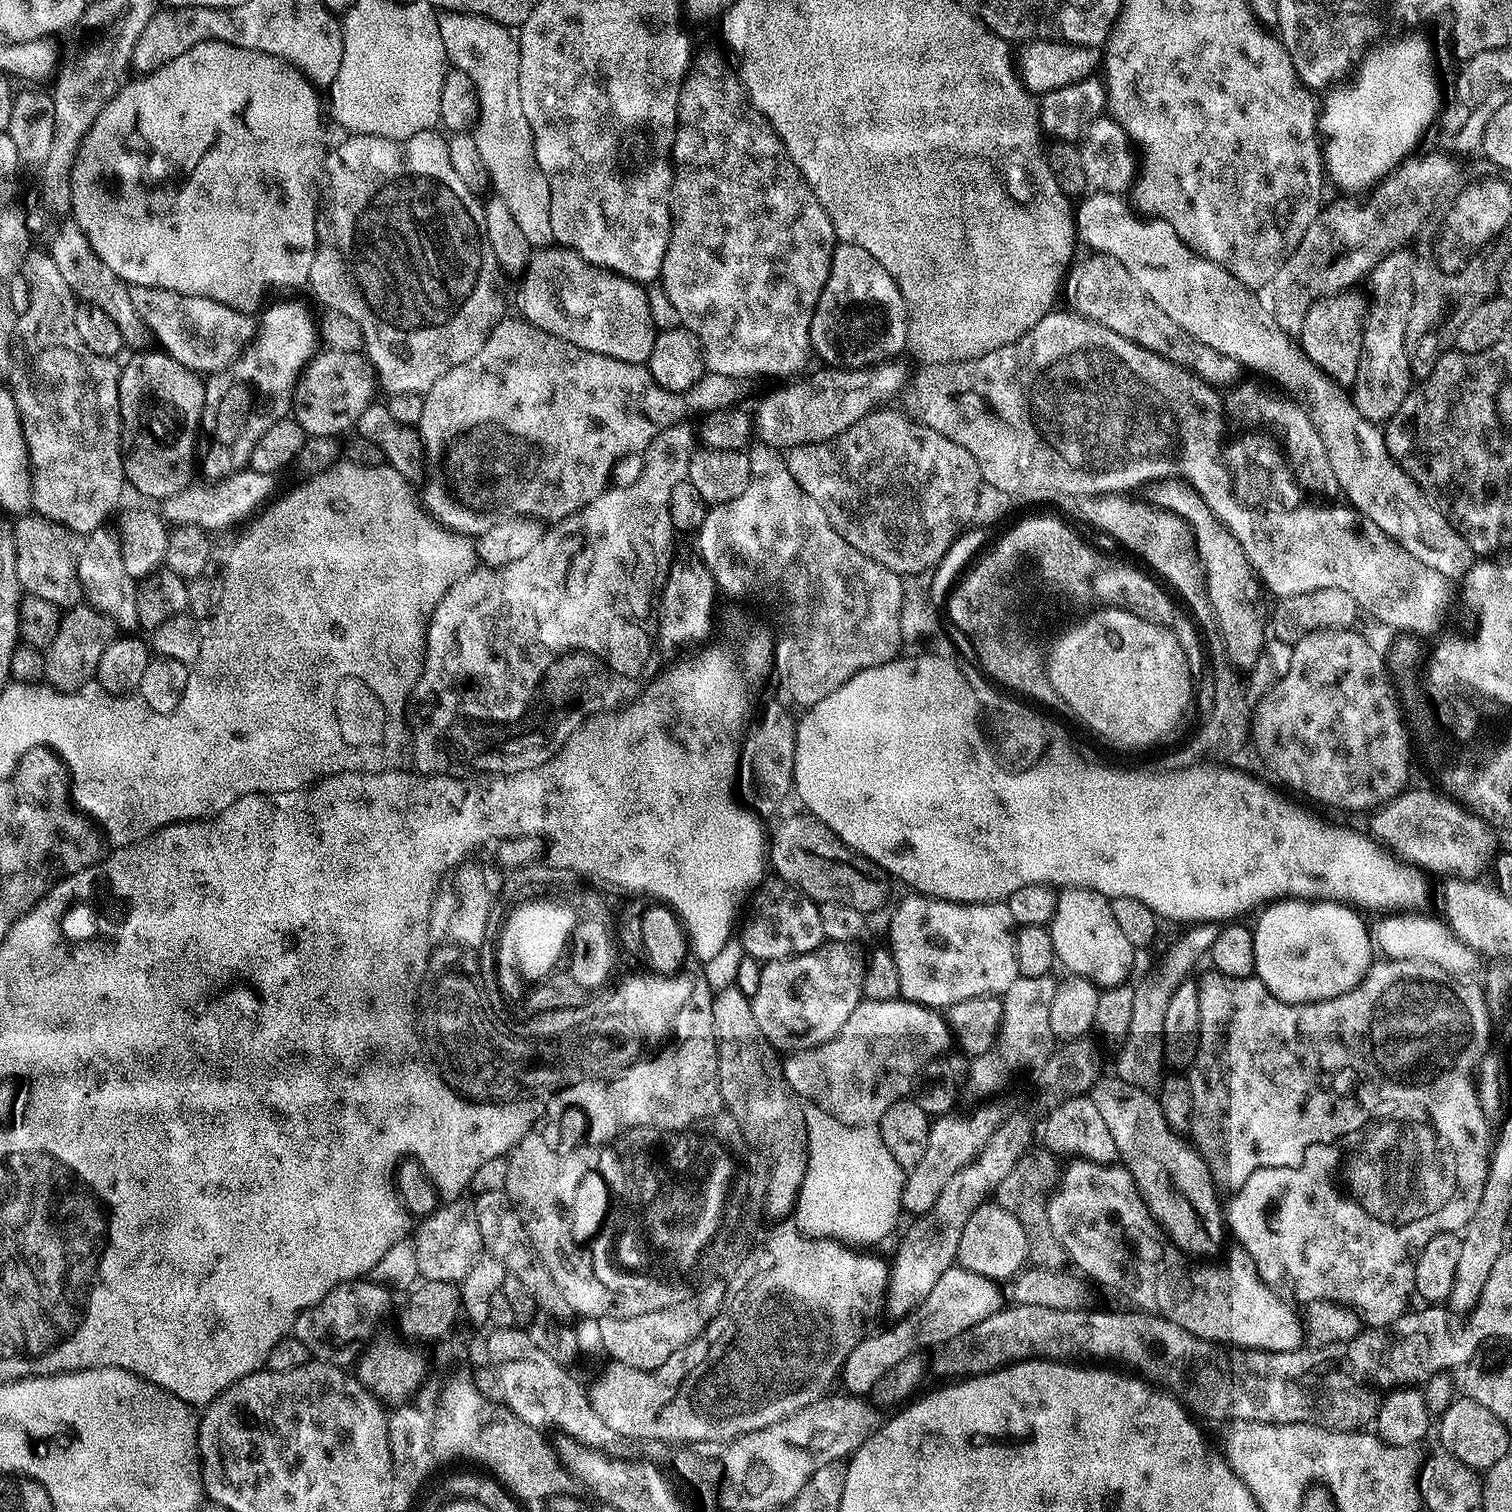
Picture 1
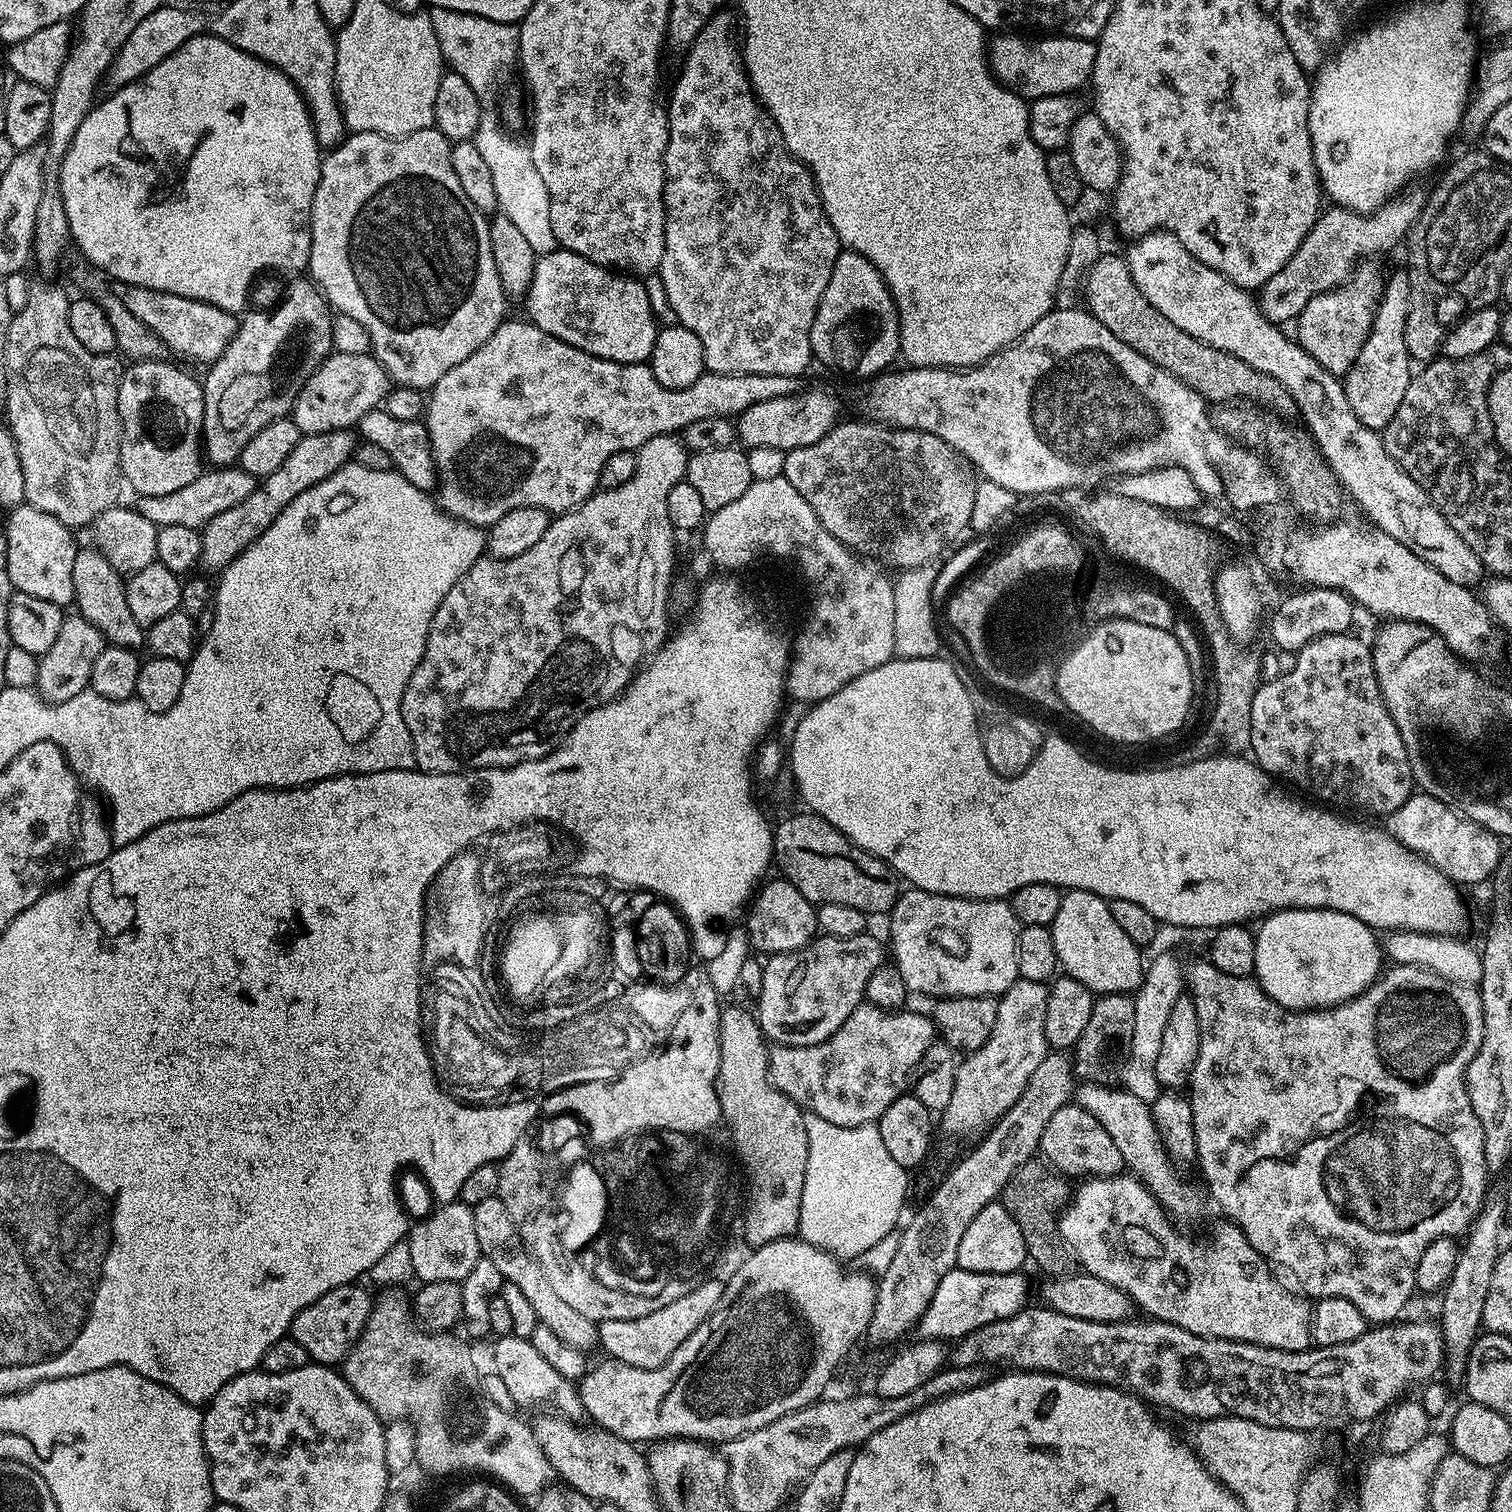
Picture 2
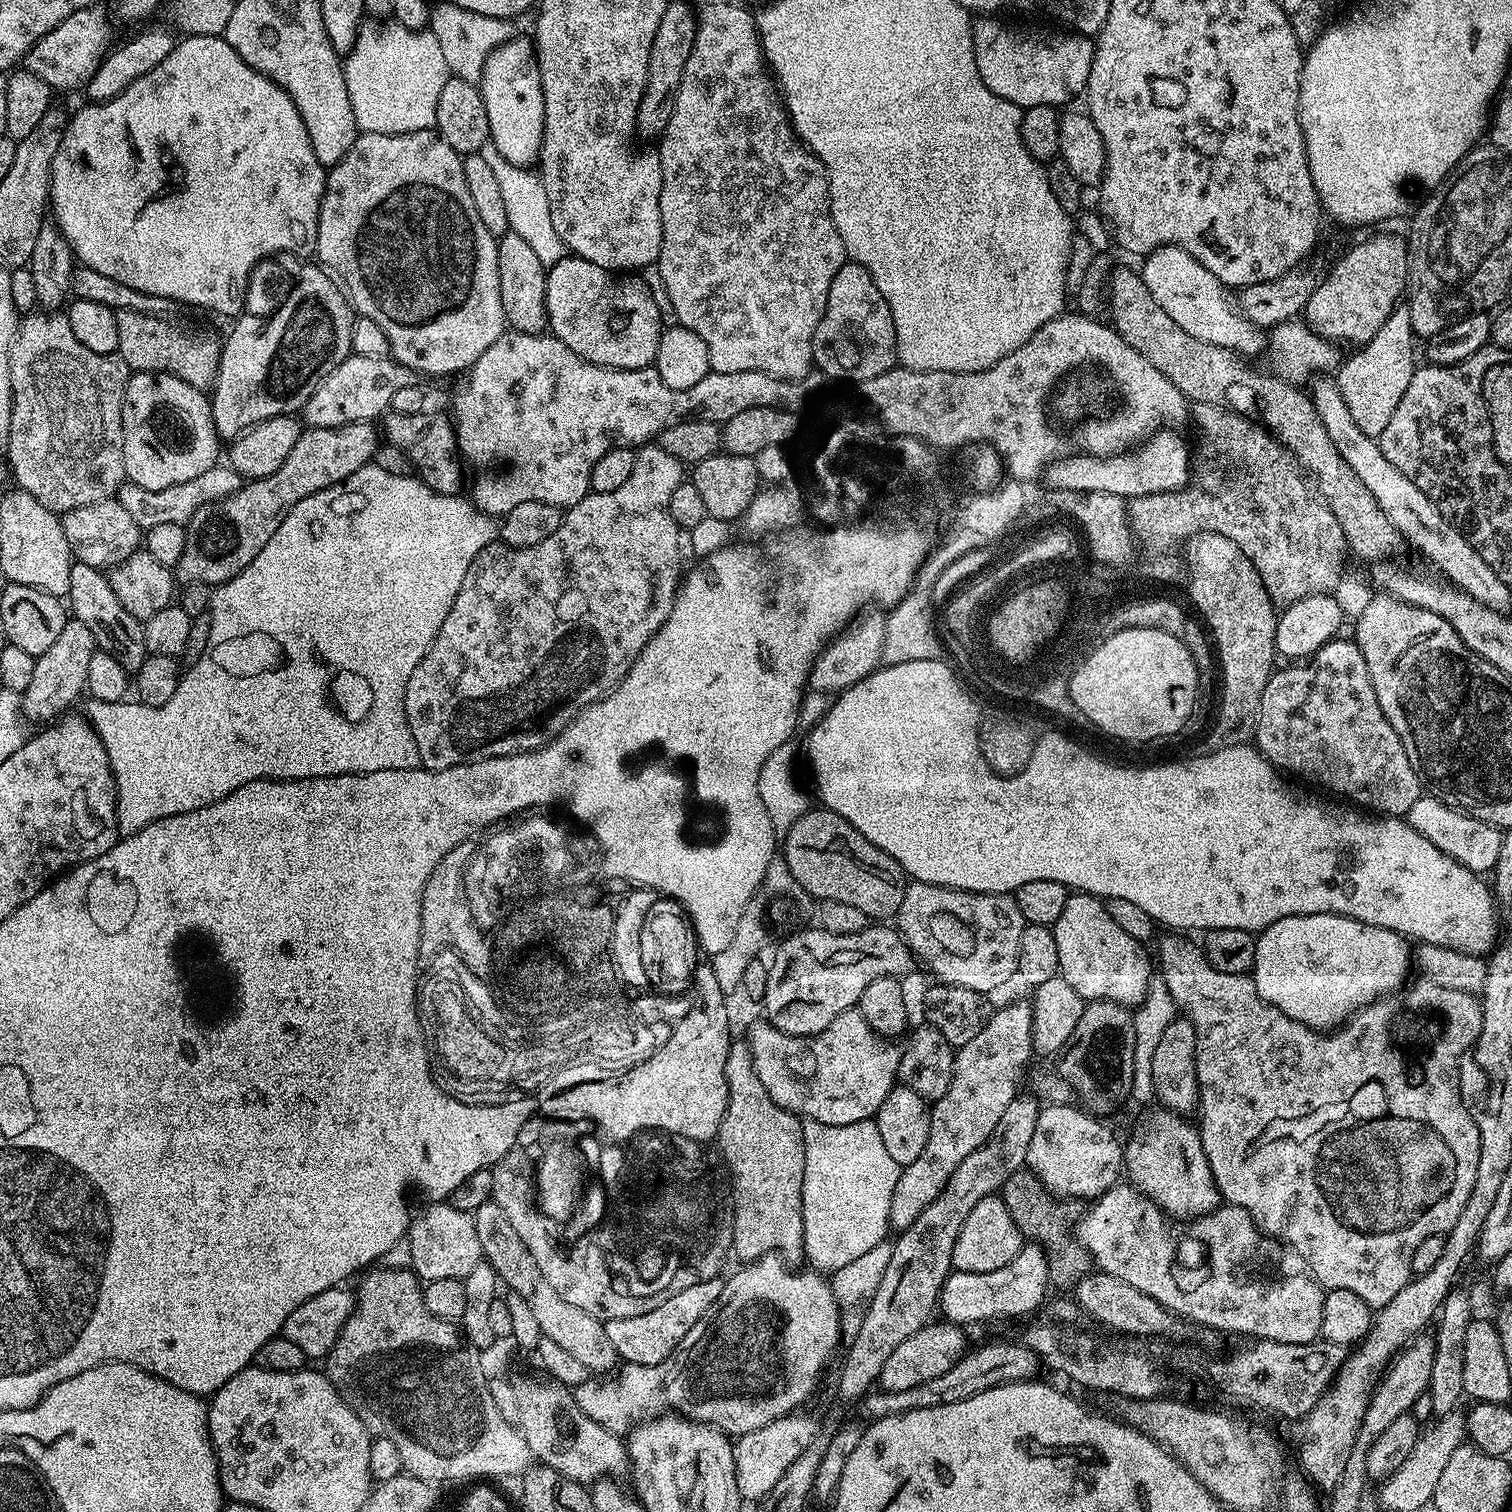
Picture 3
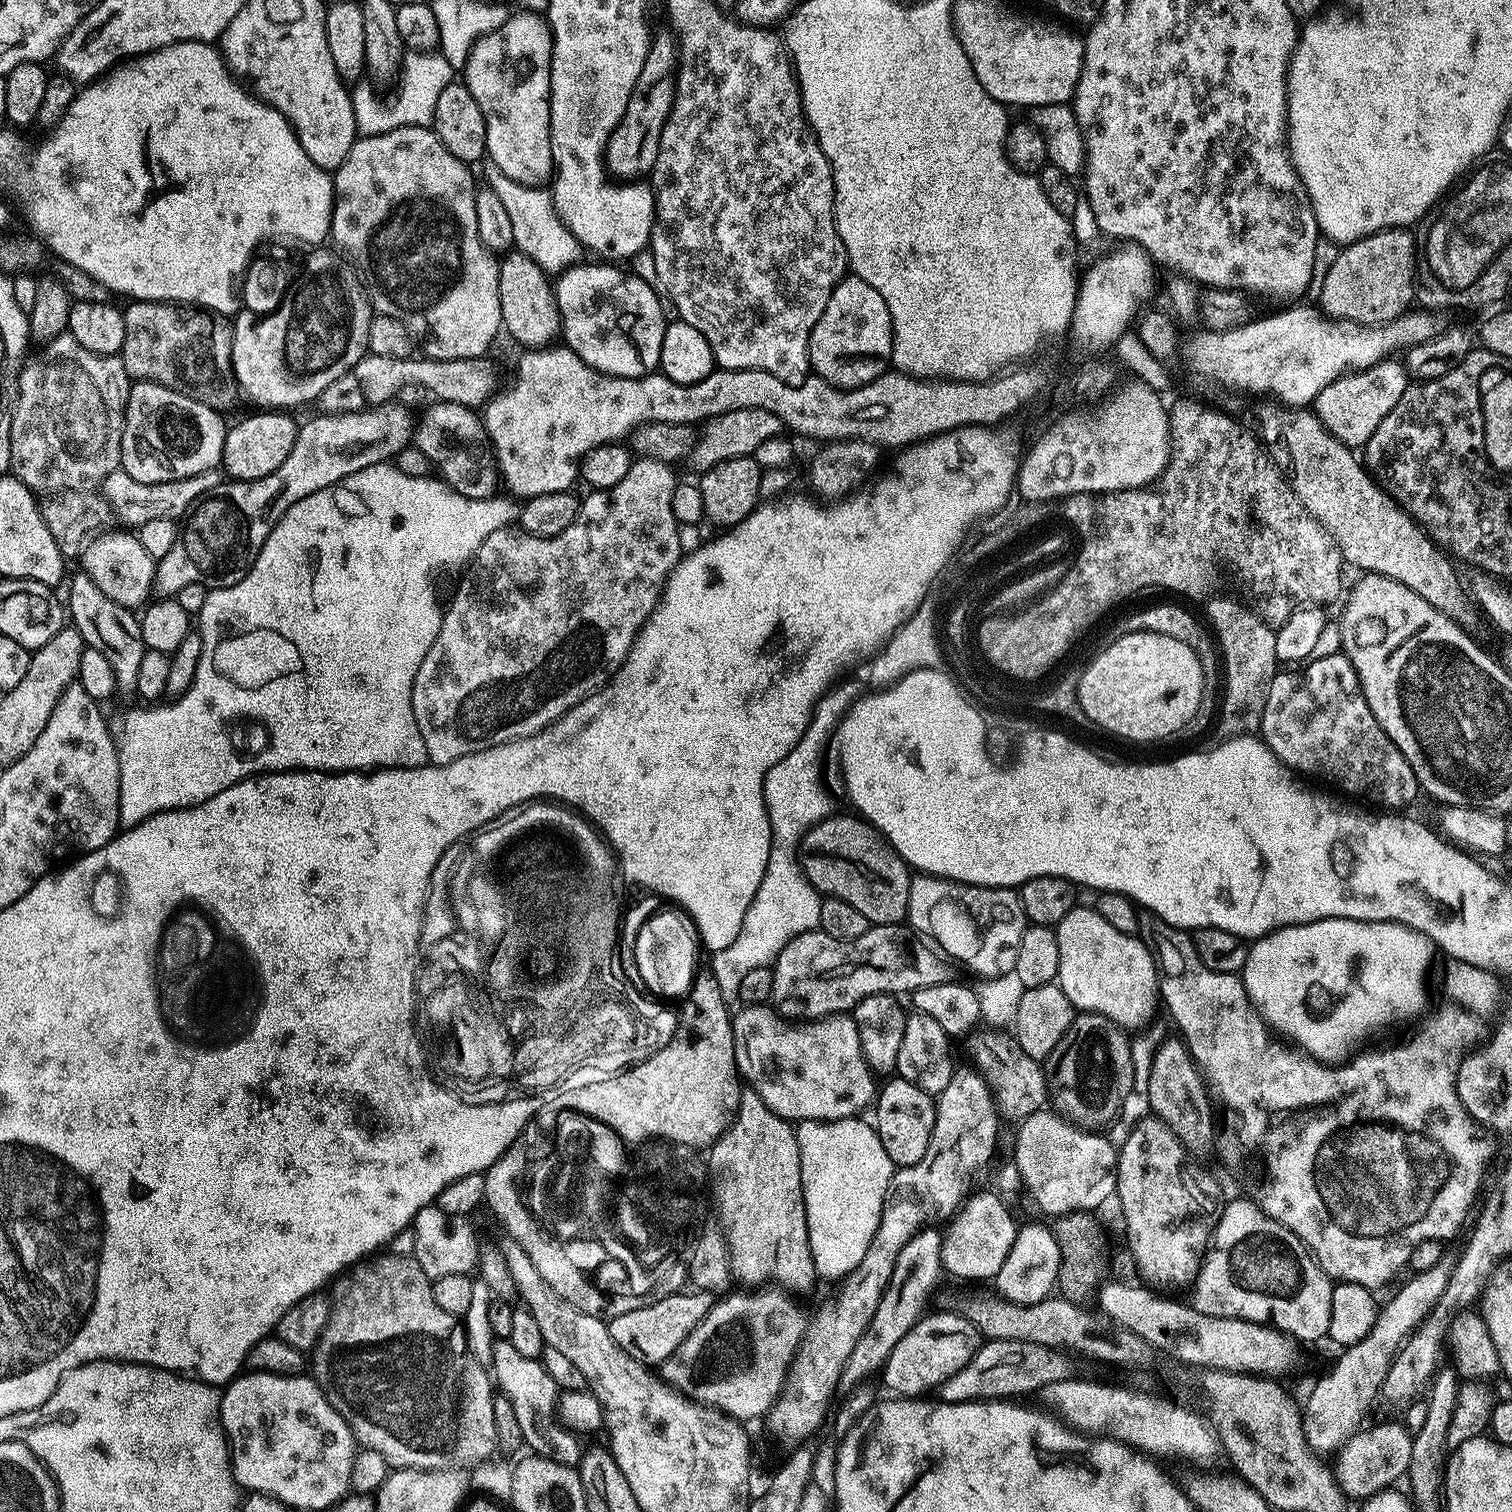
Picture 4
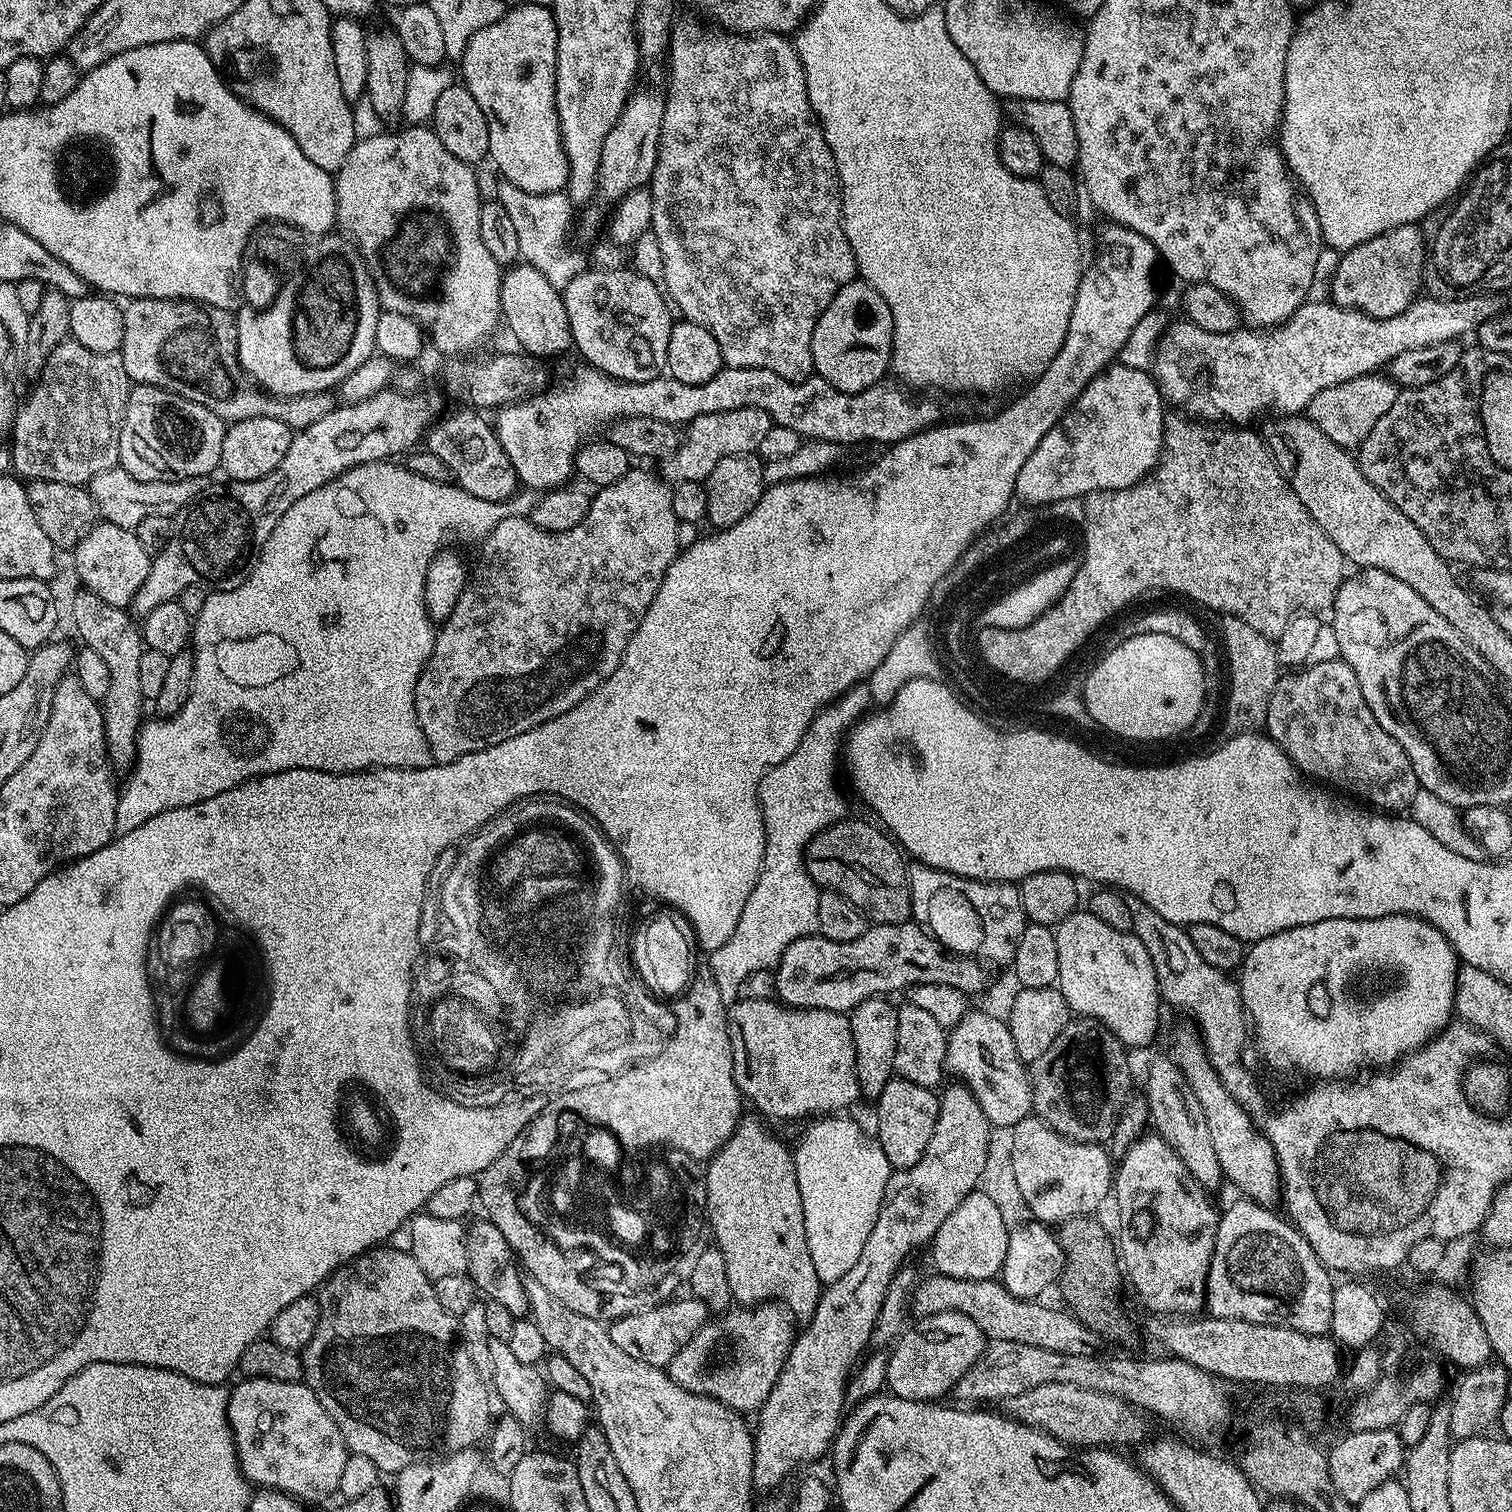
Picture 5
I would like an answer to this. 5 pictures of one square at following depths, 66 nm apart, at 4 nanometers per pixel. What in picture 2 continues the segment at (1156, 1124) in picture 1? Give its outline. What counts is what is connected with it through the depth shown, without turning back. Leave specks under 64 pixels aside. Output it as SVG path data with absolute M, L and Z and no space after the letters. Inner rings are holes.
M1081 1083L1074 1093L1074 1103L1079 1108L1087 1109L1090 1114L1094 1114L1094 1118L1098 1118L1098 1122L1102 1122L1106 1134L1114 1138L1114 1146L1118 1146L1118 1154L1122 1154L1127 1171L1148 1187L1148 1193L1158 1201L1161 1208L1174 1202L1182 1204L1182 1190L1189 1192L1193 1185L1176 1173L1172 1165L1175 1164L1173 1157L1168 1155L1160 1131L1156 1129L1150 1104L1136 1098L1123 1086L1111 1088L1108 1084Z

